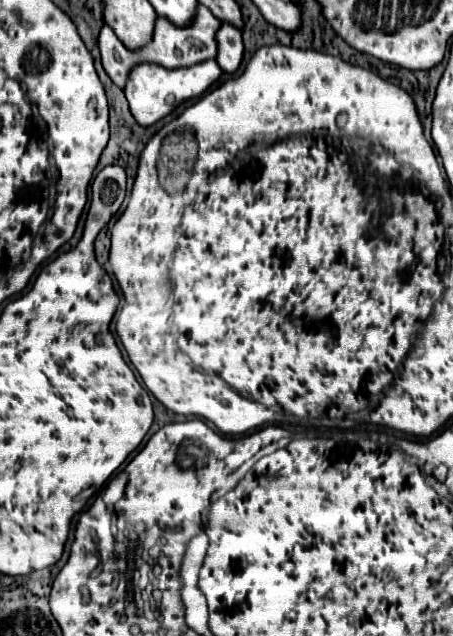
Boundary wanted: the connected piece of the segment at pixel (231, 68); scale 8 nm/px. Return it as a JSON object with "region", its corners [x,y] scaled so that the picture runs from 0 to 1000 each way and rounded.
{"region":[[[492,35],[479,53],[483,66],[483,85],[479,85],[479,101],[488,104],[492,113],[514,116],[536,94],[536,60],[532,50],[519,47],[519,41]]]}

